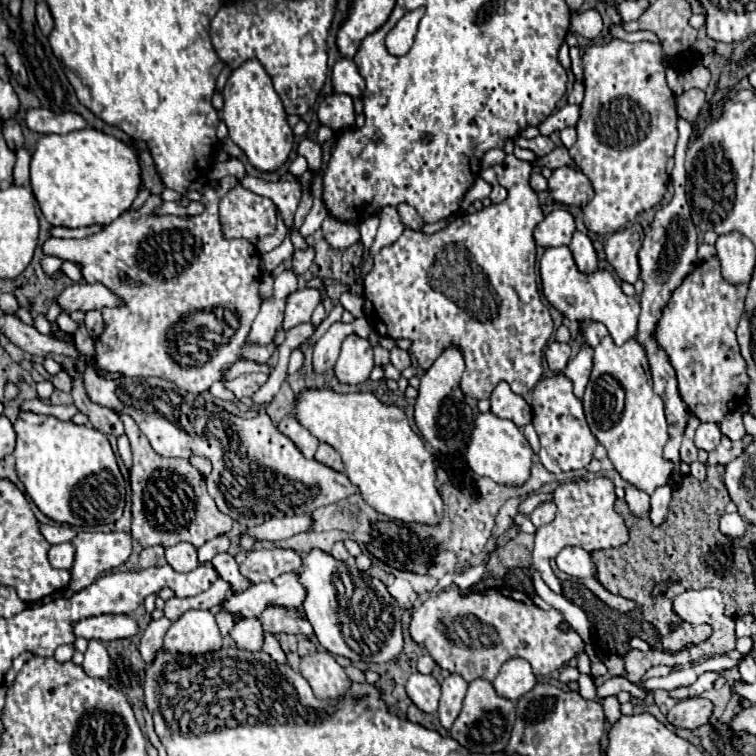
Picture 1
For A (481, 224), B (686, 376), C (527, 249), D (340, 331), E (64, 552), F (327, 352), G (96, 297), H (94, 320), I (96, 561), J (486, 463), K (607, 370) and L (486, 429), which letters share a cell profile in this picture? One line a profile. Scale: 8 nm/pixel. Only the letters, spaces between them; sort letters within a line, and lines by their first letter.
A C
B
D F
E
G
H
I
J L
K

